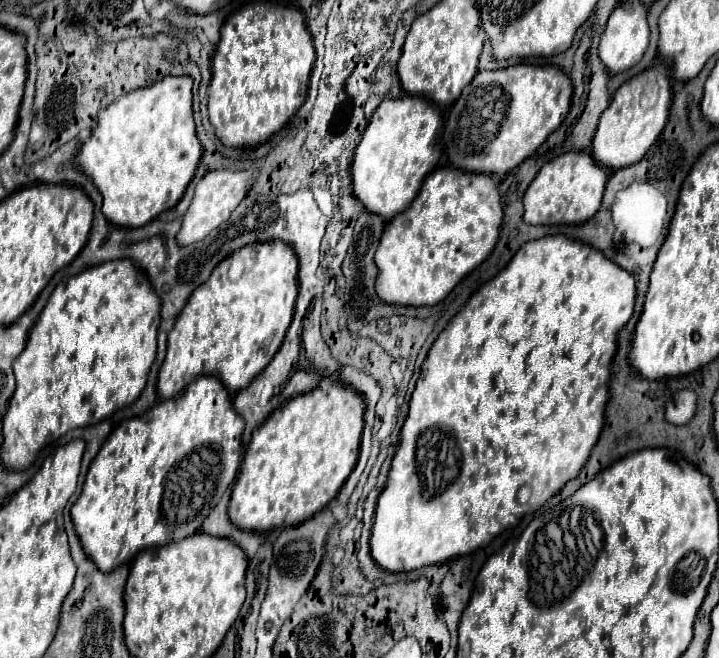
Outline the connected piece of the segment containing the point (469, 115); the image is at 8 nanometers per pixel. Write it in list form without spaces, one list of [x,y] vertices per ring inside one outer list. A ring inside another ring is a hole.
[[[518,63],[502,71],[478,71],[446,119],[446,155],[456,169],[506,175],[560,127],[570,111],[570,99],[572,83],[560,67]]]

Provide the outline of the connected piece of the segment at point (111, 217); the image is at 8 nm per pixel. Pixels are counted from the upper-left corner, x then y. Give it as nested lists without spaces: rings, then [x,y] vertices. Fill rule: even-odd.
[[[164,77],[150,87],[128,91],[108,107],[102,107],[98,125],[80,145],[74,163],[76,169],[82,169],[88,177],[92,177],[94,185],[102,193],[106,219],[116,227],[136,229],[172,209],[180,201],[186,185],[194,177],[200,155],[202,145],[196,137],[192,117],[192,77]]]

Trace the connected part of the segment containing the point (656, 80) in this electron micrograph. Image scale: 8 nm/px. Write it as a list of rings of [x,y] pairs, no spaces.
[[[664,63],[654,65],[642,71],[640,75],[632,77],[630,81],[626,81],[614,93],[610,107],[600,117],[600,123],[592,141],[594,161],[602,167],[612,167],[612,169],[622,169],[638,163],[662,133],[668,119],[670,103],[672,103],[672,93],[670,93],[668,65]]]

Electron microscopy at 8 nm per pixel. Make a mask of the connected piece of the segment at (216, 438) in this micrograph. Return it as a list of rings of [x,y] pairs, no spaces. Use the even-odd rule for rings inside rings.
[[[200,375],[180,395],[156,403],[144,415],[124,419],[104,441],[90,465],[84,487],[72,505],[72,521],[86,555],[104,573],[120,563],[130,563],[138,551],[190,537],[200,531],[202,521],[216,507],[228,485],[234,483],[240,461],[244,419],[234,411],[232,401],[220,379]]]

